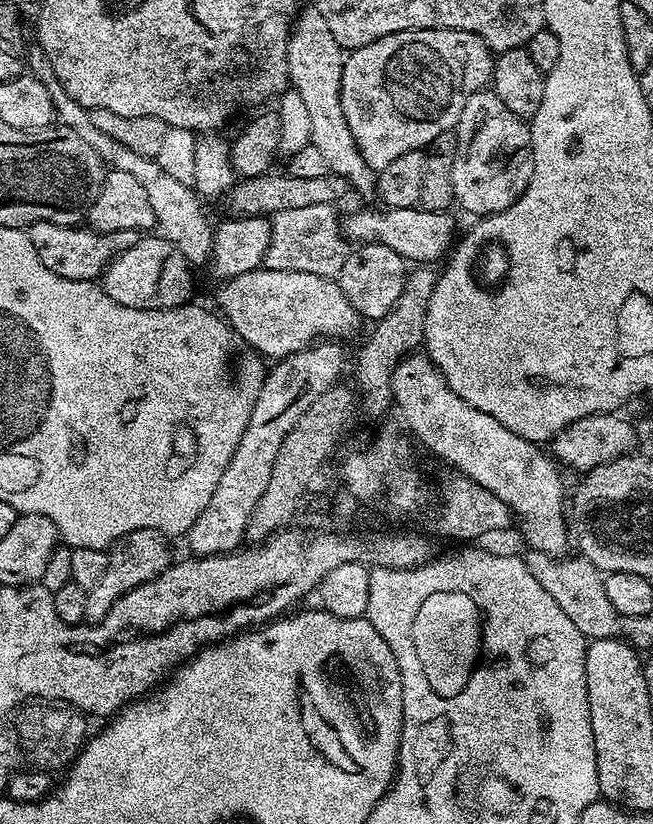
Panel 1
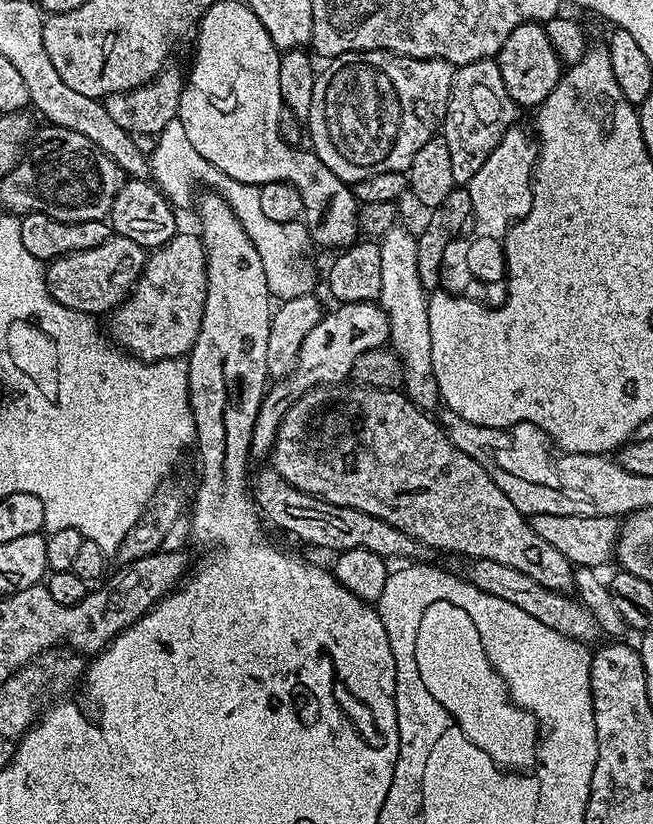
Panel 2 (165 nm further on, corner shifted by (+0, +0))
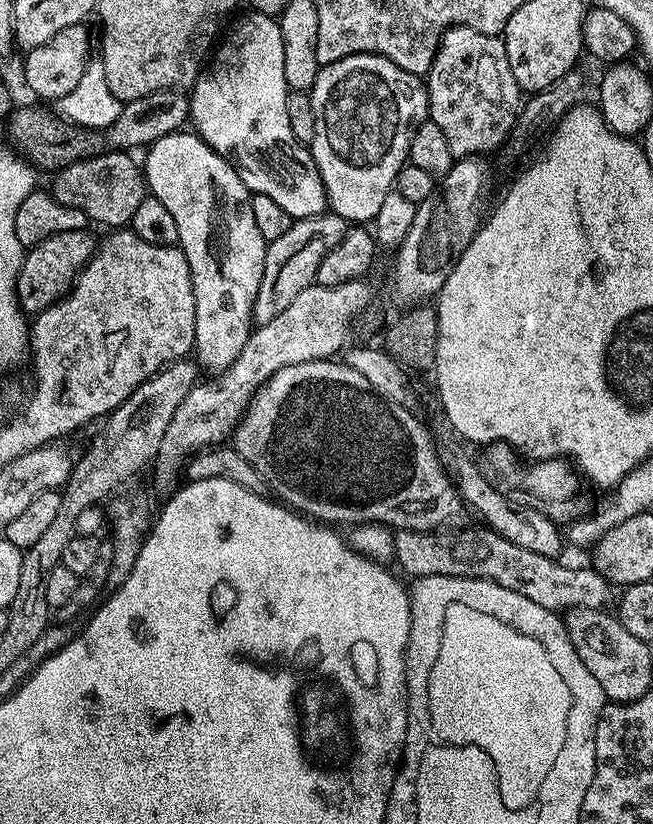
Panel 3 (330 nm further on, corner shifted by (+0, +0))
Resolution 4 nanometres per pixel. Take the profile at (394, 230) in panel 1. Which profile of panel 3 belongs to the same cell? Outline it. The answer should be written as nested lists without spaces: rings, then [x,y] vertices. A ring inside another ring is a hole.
[[[253,11],[247,15],[229,30],[228,37],[226,32],[210,63],[192,85],[188,101],[191,127],[214,151],[232,163],[249,192],[266,194],[266,198],[278,202],[278,206],[282,206],[282,210],[286,210],[293,220],[321,216],[328,208],[324,183],[311,151],[294,138],[290,117],[286,115],[286,98],[290,89],[286,82],[286,70],[282,70],[282,30],[271,16]]]

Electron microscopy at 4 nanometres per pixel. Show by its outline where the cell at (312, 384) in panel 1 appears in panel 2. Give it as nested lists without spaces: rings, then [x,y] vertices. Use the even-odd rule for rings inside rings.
[[[358,302],[357,304],[340,304],[336,309],[325,311],[323,318],[306,334],[298,350],[296,365],[288,375],[279,377],[265,391],[264,400],[260,403],[258,418],[251,428],[249,453],[253,457],[267,457],[276,445],[276,431],[286,410],[293,402],[309,392],[311,388],[336,386],[347,381],[352,374],[354,358],[366,350],[382,348],[388,344],[388,315],[376,302]]]

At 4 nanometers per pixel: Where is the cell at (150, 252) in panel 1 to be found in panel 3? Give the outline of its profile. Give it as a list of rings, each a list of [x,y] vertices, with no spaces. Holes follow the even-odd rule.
[[[66,230],[66,234],[54,234],[54,238],[46,238],[25,251],[16,279],[16,297],[25,313],[46,310],[68,294],[98,247],[97,237],[90,233],[88,230]]]

